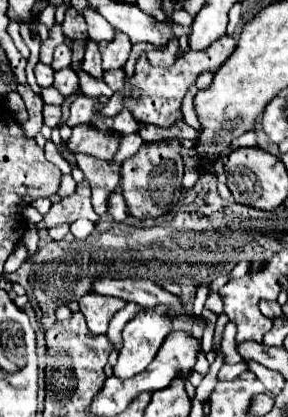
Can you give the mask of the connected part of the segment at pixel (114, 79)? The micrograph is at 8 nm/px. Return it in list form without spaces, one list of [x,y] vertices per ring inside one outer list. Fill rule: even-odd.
[[[224,37],[220,41],[216,41],[214,45],[210,45],[206,51],[202,53],[186,53],[182,59],[176,59],[176,63],[168,69],[164,67],[152,67],[146,59],[146,55],[142,53],[134,65],[134,73],[132,77],[126,75],[126,71],[112,71],[104,75],[106,85],[114,91],[114,93],[124,93],[124,107],[128,111],[132,111],[132,117],[136,117],[138,123],[146,123],[146,125],[158,125],[158,127],[172,127],[174,123],[182,121],[184,115],[180,111],[182,99],[188,91],[188,87],[192,83],[196,83],[196,79],[202,73],[216,73],[220,69],[220,65],[234,53],[236,49],[236,41],[232,37]],[[132,89],[138,89],[138,99],[132,99]]]

